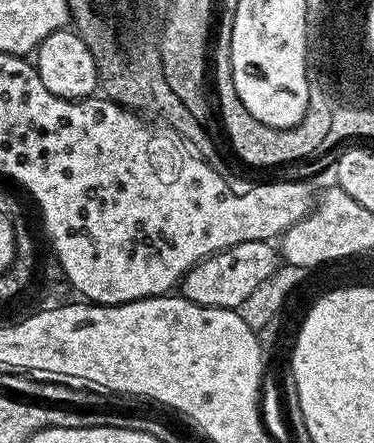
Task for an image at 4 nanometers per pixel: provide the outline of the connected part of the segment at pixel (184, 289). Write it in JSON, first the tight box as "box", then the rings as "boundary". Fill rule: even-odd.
{"box":[179,241,279,310],"boundary":[[[268,241],[239,243],[222,253],[204,257],[198,265],[188,269],[179,282],[180,296],[212,309],[240,310],[241,304],[256,288],[274,280],[277,261],[279,265],[278,250]]]}

